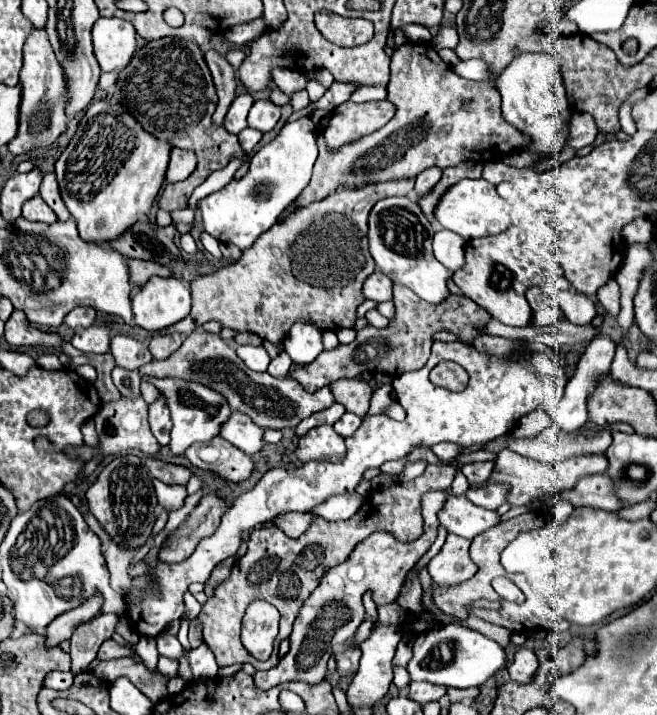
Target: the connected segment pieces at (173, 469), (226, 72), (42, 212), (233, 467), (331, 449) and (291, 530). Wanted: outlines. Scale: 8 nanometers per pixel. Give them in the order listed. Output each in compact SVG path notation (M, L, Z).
M148 459L146 465L148 465L150 473L166 485L186 485L188 479L192 477L192 471L182 467L182 465L164 463L164 461L158 461L158 459Z
M204 51L204 59L212 73L212 79L216 85L216 95L218 95L218 107L216 107L212 119L216 125L220 125L224 121L224 115L226 115L230 103L236 97L236 73L234 73L232 65L226 61L226 57L220 55L218 51Z
M34 195L32 199L28 199L22 205L22 215L28 221L42 221L42 223L54 223L54 221L58 221L56 213L44 203L44 199L40 195Z
M216 437L214 441L210 441L206 445L216 447L216 443L222 443L222 447L220 447L222 449L220 463L208 463L208 461L198 457L198 451L204 447L204 443L202 445L192 445L190 447L190 455L186 455L186 459L198 469L218 475L222 481L228 481L228 483L242 483L242 481L246 481L252 475L252 471L254 471L254 459L250 455L242 453L240 449L236 449L234 445L226 443L224 439L220 441L220 437Z
M322 425L310 429L304 437L300 437L296 455L304 463L312 459L340 461L346 455L346 447L344 447L344 439L334 431L332 425Z
M286 513L286 517L276 517L274 523L290 537L298 537L302 533L302 527L308 527L308 523L316 519L310 513Z

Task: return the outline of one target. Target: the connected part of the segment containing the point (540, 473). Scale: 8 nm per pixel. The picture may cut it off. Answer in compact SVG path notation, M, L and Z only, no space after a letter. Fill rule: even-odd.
M502 449L494 461L494 469L490 473L492 483L500 483L508 489L506 501L510 505L530 505L534 499L542 497L544 493L562 493L566 489L574 489L574 485L594 473L604 473L608 469L608 459L604 453L600 455L580 455L580 457L570 457L558 463L538 463L534 459L522 457L510 449Z

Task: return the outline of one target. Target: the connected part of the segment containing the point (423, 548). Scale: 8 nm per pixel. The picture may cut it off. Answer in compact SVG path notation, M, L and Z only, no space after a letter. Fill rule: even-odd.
M430 491L422 499L424 503L424 533L418 537L418 541L412 543L400 543L394 541L390 535L372 533L366 541L362 541L350 557L332 567L318 583L318 587L310 593L308 601L302 605L296 621L294 631L290 635L290 651L270 671L260 671L254 675L254 681L260 689L272 689L280 683L288 681L304 681L304 683L318 683L324 679L326 663L332 655L332 649L336 645L346 645L348 639L356 633L360 623L366 619L362 595L366 591L372 593L372 599L376 605L394 603L394 597L398 595L398 585L402 585L406 573L416 565L416 561L430 549L430 545L436 539L438 529L438 511L442 509L446 495L444 491Z

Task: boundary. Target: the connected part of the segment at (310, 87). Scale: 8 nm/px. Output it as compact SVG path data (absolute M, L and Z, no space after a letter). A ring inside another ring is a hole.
M304 71L304 77L308 79L306 91L308 91L308 95L310 95L310 101L318 101L318 99L326 93L326 87L316 79L316 71L312 71L312 73Z

